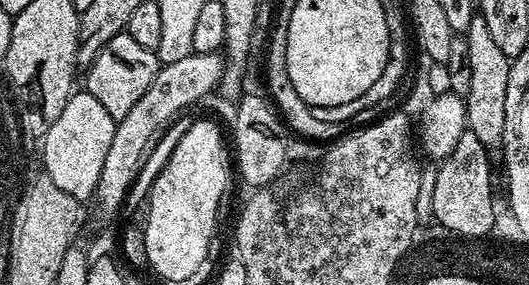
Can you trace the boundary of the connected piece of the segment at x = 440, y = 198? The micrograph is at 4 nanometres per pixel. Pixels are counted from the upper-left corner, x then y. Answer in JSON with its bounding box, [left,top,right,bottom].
[432,129,496,235]

